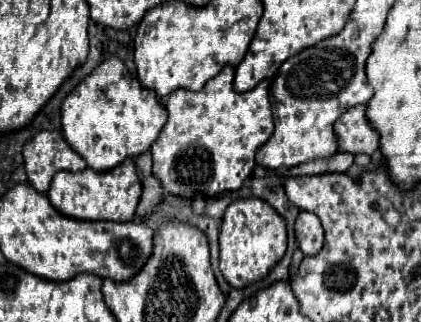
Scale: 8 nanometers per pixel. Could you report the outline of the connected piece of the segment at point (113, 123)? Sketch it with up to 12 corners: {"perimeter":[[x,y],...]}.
{"perimeter":[[116,57],[62,103],[98,173],[146,153],[168,113]]}

